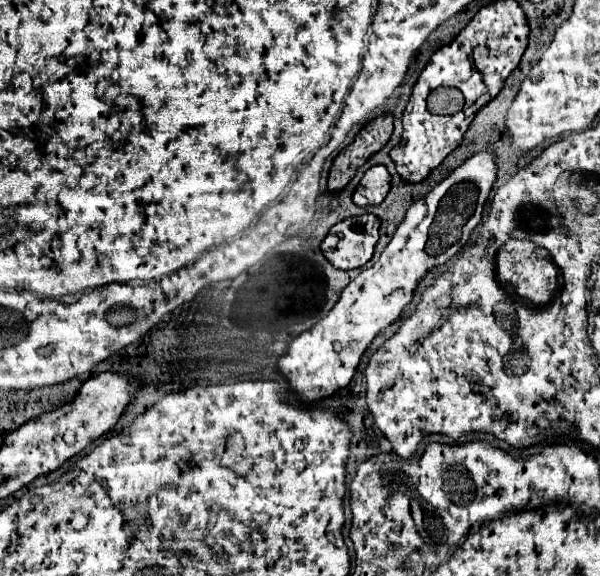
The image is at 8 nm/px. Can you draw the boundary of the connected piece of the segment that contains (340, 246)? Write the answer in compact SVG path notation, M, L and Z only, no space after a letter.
M355 216L335 224L325 240L321 242L323 256L339 270L353 270L367 264L373 256L375 244L379 240L379 218L375 216Z

